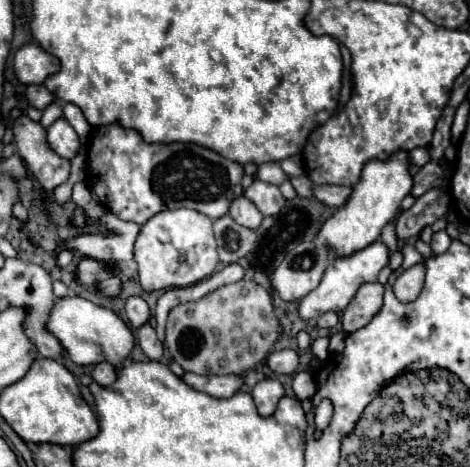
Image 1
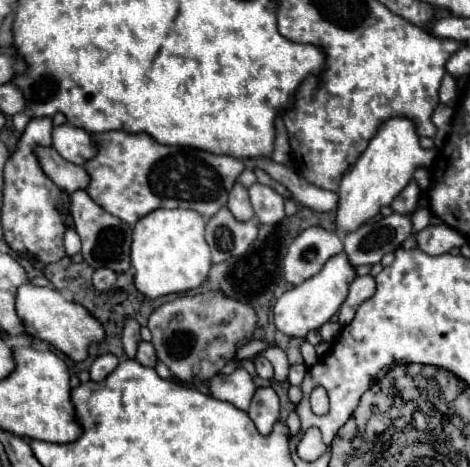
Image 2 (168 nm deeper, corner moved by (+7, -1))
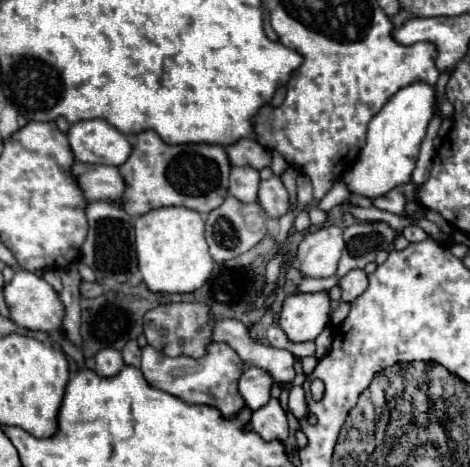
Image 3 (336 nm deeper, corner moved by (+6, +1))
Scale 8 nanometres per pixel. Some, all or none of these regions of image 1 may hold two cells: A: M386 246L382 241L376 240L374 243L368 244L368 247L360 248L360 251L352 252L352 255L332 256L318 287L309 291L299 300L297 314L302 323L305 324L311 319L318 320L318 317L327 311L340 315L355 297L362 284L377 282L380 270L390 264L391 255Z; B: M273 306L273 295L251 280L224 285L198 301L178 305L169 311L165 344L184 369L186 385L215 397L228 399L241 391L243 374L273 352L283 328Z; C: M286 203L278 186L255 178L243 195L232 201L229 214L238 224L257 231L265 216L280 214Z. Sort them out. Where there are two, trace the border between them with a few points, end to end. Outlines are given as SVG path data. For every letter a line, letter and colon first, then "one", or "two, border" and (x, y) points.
A: one
B: two, border (185, 372), (189, 371), (203, 375), (242, 374)
C: two, border (243, 195), (254, 205), (264, 216)

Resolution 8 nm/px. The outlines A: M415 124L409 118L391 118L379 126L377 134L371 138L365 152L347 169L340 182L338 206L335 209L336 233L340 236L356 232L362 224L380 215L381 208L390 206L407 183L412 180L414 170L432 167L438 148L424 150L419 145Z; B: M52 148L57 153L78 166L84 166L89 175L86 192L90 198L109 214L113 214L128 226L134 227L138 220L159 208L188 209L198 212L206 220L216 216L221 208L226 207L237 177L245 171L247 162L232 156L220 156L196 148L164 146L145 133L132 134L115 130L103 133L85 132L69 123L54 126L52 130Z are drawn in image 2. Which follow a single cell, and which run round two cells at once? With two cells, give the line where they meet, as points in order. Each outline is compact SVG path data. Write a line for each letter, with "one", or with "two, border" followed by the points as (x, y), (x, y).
A: one
B: two, border (91, 134), (90, 140), (94, 145), (95, 152), (84, 165)

